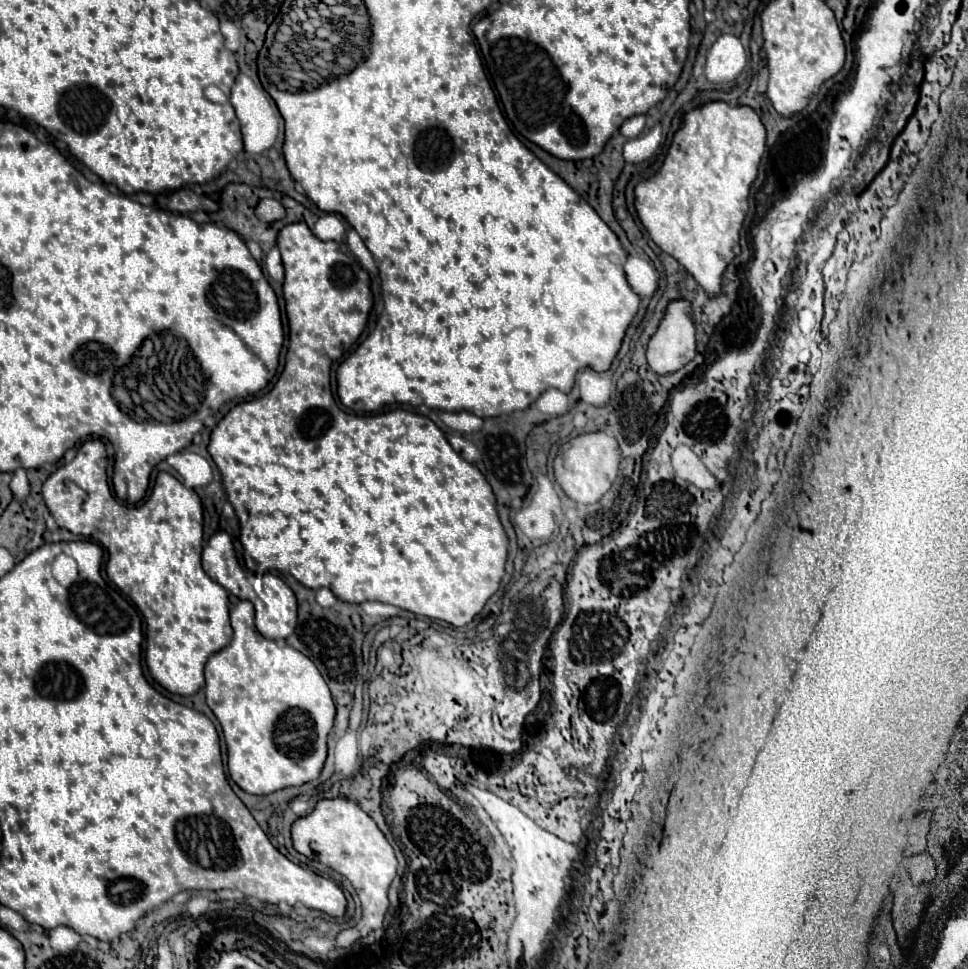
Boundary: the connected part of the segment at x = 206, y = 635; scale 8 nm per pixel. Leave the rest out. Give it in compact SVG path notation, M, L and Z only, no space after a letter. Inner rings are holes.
M98 438L86 440L74 460L48 476L42 488L44 502L60 528L92 538L108 550L108 578L134 600L146 620L146 666L150 676L168 692L190 696L204 686L206 660L232 638L228 620L228 592L216 584L200 564L202 554L202 504L194 490L168 472L158 472L150 498L140 506L126 506L112 498L106 480L106 448Z

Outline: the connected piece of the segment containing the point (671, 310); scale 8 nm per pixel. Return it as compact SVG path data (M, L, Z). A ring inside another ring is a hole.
M680 296L668 304L658 330L654 332L654 336L648 342L646 358L654 372L670 374L670 372L676 372L678 368L682 368L686 362L690 362L694 358L694 354L696 354L696 326L694 326L694 318L692 318L692 304L684 296Z

